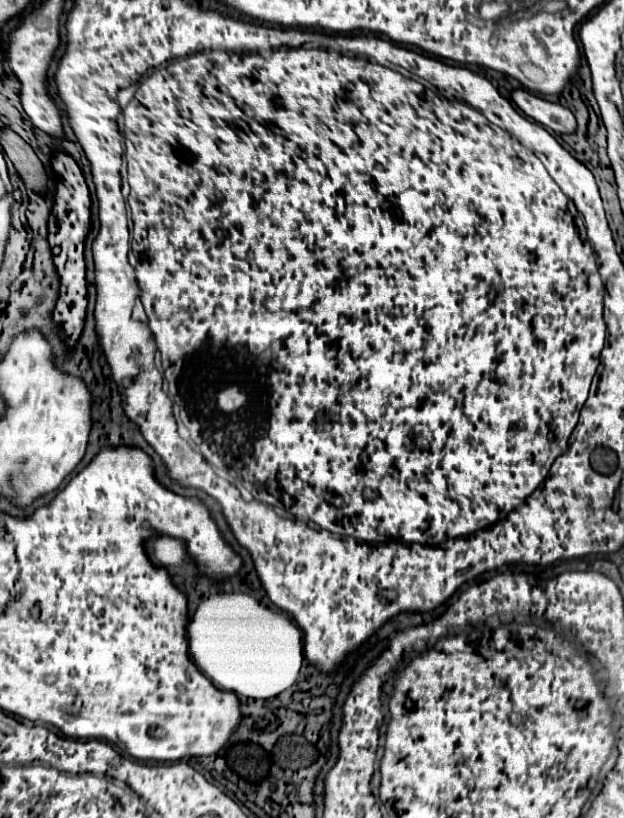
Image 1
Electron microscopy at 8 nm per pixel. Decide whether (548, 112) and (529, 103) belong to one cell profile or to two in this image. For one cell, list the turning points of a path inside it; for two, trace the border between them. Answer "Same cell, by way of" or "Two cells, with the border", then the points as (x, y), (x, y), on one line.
Same cell, by way of (539, 104)

